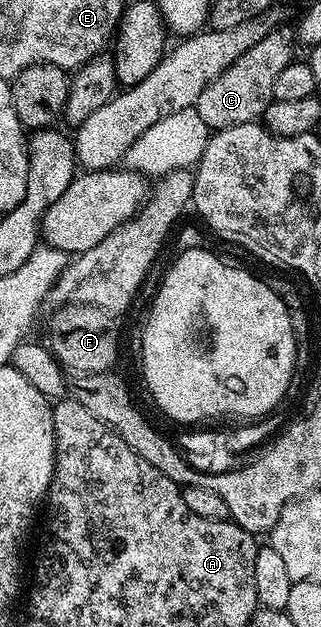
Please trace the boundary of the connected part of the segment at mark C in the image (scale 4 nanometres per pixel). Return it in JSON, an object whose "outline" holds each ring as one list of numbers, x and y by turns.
{"outline":[[288,27,273,29,258,43,254,43,254,47,246,51,246,55,238,55,238,59,234,59,234,63,226,67,226,71,222,71,222,75,218,75,218,79,214,79,214,83,210,83,206,91,202,91,202,95,198,95,194,108,198,111,198,115,202,115,202,123,206,123,209,130,238,127,242,123,259,122,263,118,266,107,273,101,274,82,277,81,278,74,294,59,292,37,294,41,293,30,291,33]]}

